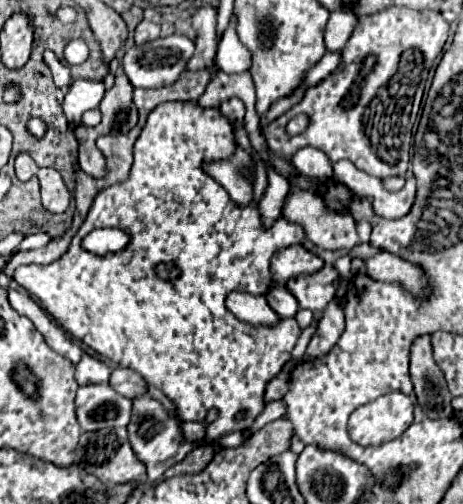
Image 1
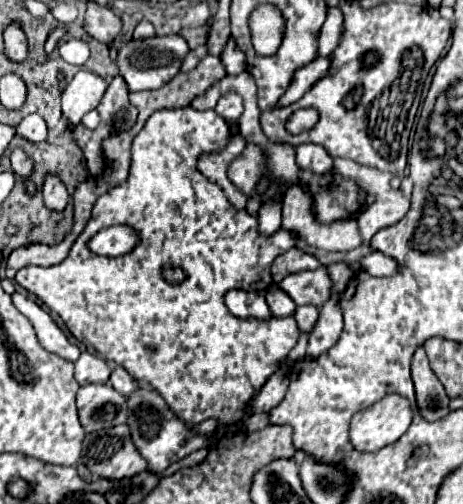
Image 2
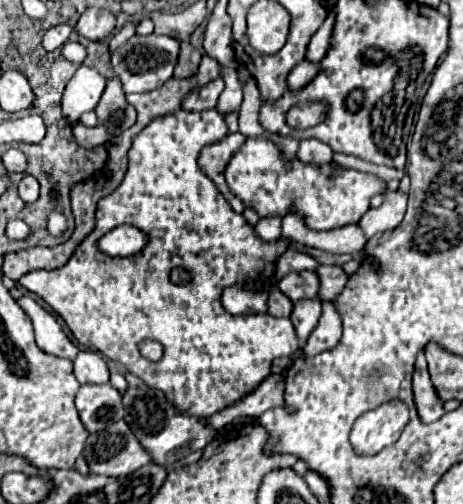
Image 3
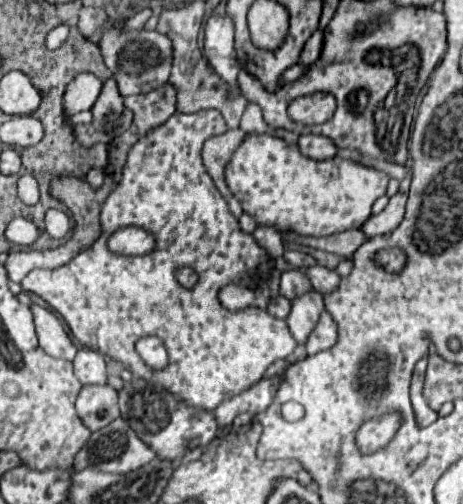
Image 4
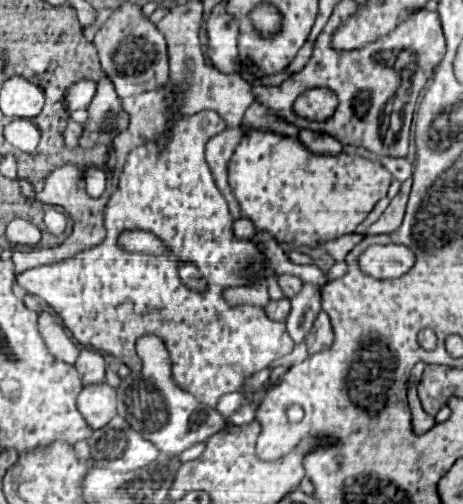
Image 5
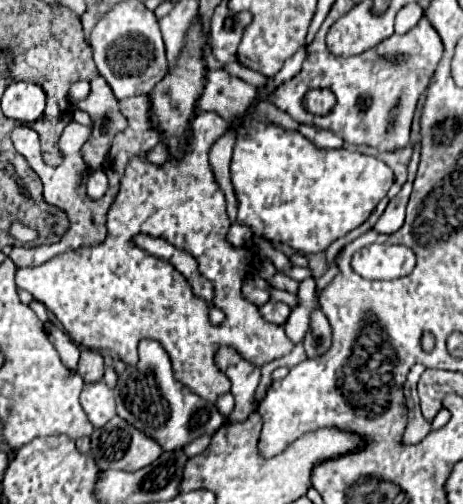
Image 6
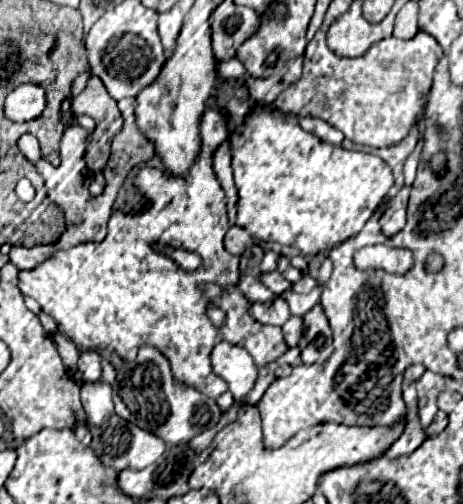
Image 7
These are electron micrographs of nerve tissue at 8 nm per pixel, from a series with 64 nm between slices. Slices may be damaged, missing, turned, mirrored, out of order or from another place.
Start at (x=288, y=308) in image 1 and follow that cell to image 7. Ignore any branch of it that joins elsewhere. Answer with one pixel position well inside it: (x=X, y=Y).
(x=276, y=312)

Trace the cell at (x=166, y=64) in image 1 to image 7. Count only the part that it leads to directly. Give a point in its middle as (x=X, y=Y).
(x=124, y=49)

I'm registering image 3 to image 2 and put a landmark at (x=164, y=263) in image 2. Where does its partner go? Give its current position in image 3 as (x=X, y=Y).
(x=164, y=263)

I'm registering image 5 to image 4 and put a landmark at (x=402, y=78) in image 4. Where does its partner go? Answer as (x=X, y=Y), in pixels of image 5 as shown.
(x=402, y=78)

